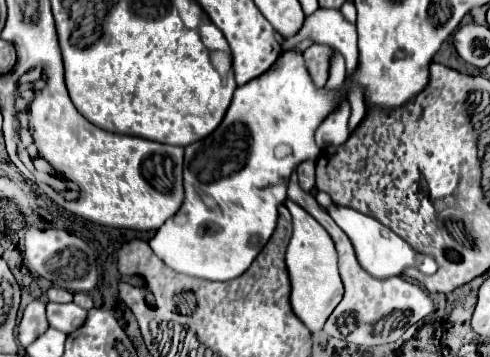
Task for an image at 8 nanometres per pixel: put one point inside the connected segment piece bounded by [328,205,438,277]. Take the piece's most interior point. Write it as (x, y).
(381, 252)

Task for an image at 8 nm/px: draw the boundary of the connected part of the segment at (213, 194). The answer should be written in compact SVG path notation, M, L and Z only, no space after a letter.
M284 51L280 61L264 75L248 81L234 91L232 105L220 127L202 141L184 147L184 189L186 199L176 215L172 215L150 239L152 251L174 271L208 279L228 281L240 277L256 255L262 251L276 227L278 205L286 201L286 181L296 165L304 159L317 160L321 149L314 139L318 123L332 113L342 93L316 89L300 53Z

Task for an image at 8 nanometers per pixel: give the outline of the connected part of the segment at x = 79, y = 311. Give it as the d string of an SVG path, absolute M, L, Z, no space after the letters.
M48 303L46 309L48 309L50 327L54 327L62 333L72 333L78 327L82 327L86 321L86 315L88 315L88 311L78 307L76 303L66 303L66 305Z

